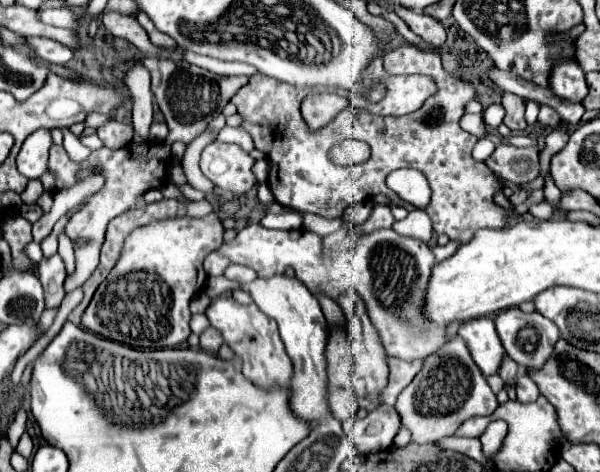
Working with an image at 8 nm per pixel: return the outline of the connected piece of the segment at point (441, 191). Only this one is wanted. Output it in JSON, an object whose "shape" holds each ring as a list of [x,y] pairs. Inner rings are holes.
{"shape":[[[402,45],[386,53],[384,69],[396,75],[428,75],[436,79],[436,93],[428,97],[418,111],[402,117],[382,117],[372,115],[366,109],[348,107],[326,127],[318,129],[316,137],[312,137],[314,131],[310,131],[300,115],[302,95],[298,97],[296,89],[304,87],[292,87],[280,79],[258,73],[252,75],[250,83],[232,97],[238,115],[244,119],[240,127],[252,135],[256,149],[270,159],[268,185],[276,201],[302,213],[338,219],[346,207],[384,193],[392,203],[414,211],[416,207],[412,203],[402,201],[386,185],[388,173],[400,167],[412,167],[426,175],[432,189],[432,199],[424,211],[432,219],[436,233],[446,233],[450,239],[468,243],[480,229],[502,229],[510,211],[500,209],[494,203],[494,195],[502,191],[504,183],[484,163],[478,163],[472,157],[472,147],[478,139],[466,133],[458,123],[466,113],[466,103],[476,97],[474,85],[448,75],[436,53],[426,53],[412,45]],[[344,139],[360,139],[368,143],[372,151],[370,159],[352,167],[336,165],[328,151]]]}

